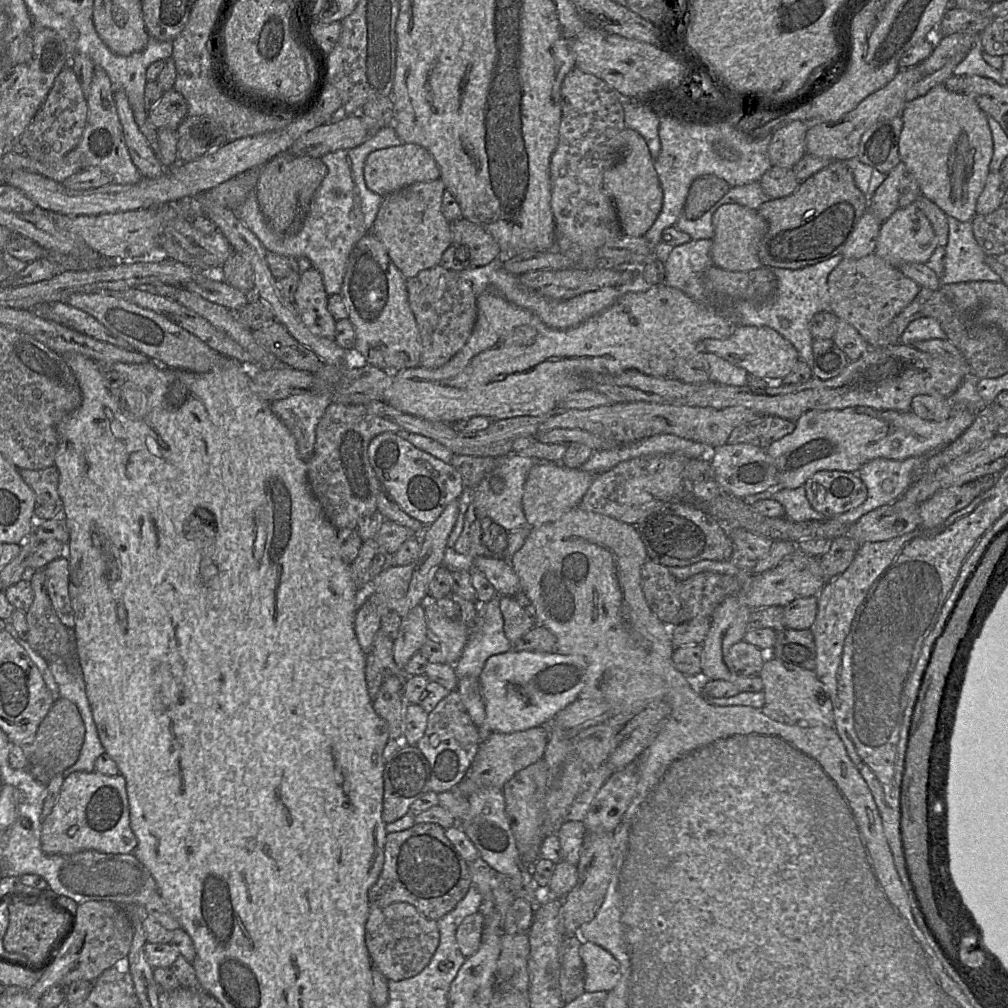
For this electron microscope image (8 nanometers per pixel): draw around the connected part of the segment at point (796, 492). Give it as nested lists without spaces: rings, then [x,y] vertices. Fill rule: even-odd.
[[[804,486],[794,489],[776,488],[772,499],[778,501],[785,510],[784,517],[794,522],[822,521],[826,517],[810,505]]]

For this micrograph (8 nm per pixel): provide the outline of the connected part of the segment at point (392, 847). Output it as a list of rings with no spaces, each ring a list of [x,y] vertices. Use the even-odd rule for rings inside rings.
[[[416,823],[406,830],[387,834],[383,869],[378,880],[369,889],[368,897],[370,903],[377,907],[386,907],[394,902],[410,903],[423,916],[437,921],[455,908],[465,897],[471,885],[469,863],[462,858],[446,837],[445,829],[437,823]]]

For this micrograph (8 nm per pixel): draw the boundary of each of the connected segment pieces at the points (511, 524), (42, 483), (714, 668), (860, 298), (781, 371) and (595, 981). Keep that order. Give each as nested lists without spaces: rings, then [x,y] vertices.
[[[516,454],[494,458],[496,458],[496,461],[493,473],[504,480],[504,488],[500,493],[496,494],[491,490],[488,481],[483,481],[477,488],[473,489],[476,493],[476,501],[473,502],[472,507],[477,507],[475,511],[476,518],[481,519],[483,517],[488,517],[493,523],[498,524],[507,532],[514,531],[518,528],[529,527],[522,506],[526,478],[534,465],[539,463],[550,463],[550,461],[522,457]]]
[[[53,465],[44,469],[19,469],[22,479],[32,488],[37,505],[55,503],[60,499],[58,493],[59,471]]]
[[[737,595],[728,596],[711,615],[709,632],[702,643],[702,671],[701,677],[705,681],[725,680],[733,682],[739,692],[760,692],[763,691],[763,682],[760,676],[741,677],[738,676],[728,664],[728,652],[732,645],[744,640],[749,630],[748,618],[751,609],[741,602]]]
[[[871,253],[859,259],[843,258],[828,276],[830,311],[852,325],[870,347],[882,347],[882,334],[920,290],[911,278]]]
[[[738,325],[726,339],[705,339],[701,342],[701,350],[711,352],[731,364],[743,368],[750,375],[755,375],[771,382],[781,380],[792,370],[800,359],[792,343],[767,326]]]
[[[582,940],[579,952],[585,967],[584,990],[612,990],[621,978],[619,961],[610,952],[590,941]]]

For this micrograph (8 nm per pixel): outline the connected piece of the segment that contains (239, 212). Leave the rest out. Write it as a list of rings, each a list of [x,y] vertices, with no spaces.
[[[387,126],[381,128],[372,138],[359,146],[341,149],[323,155],[321,160],[327,166],[327,174],[305,212],[300,230],[294,235],[279,236],[271,230],[260,209],[256,190],[251,192],[234,212],[246,227],[258,237],[268,252],[274,252],[292,260],[298,257],[307,257],[311,266],[321,273],[327,294],[329,296],[341,294],[350,253],[355,244],[363,236],[371,232],[375,217],[383,200],[381,195],[370,190],[366,185],[364,178],[365,161],[370,153],[384,148],[398,146],[401,143],[402,141],[394,128]]]

